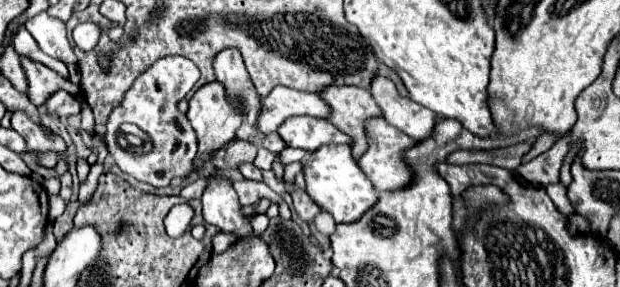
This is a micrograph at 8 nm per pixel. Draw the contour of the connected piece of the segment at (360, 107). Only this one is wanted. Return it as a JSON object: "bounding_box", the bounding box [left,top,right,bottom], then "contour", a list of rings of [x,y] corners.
{"bounding_box":[320,85,382,159],"contour":[[[332,85],[320,95],[332,107],[332,115],[328,121],[332,121],[336,127],[340,127],[346,135],[354,139],[352,153],[356,159],[360,159],[368,147],[364,123],[372,117],[382,117],[374,97],[368,89],[352,85]]]}

